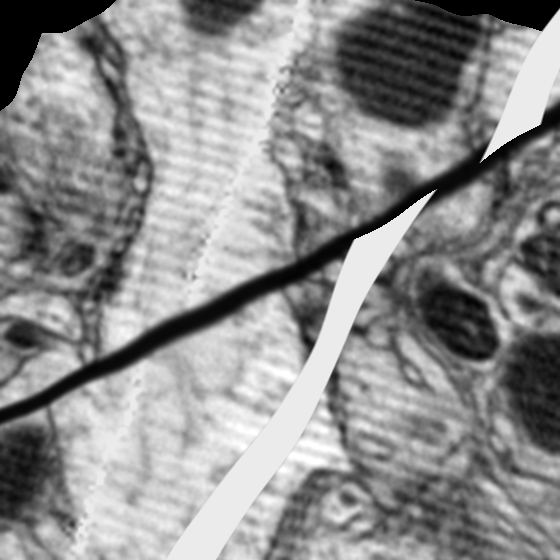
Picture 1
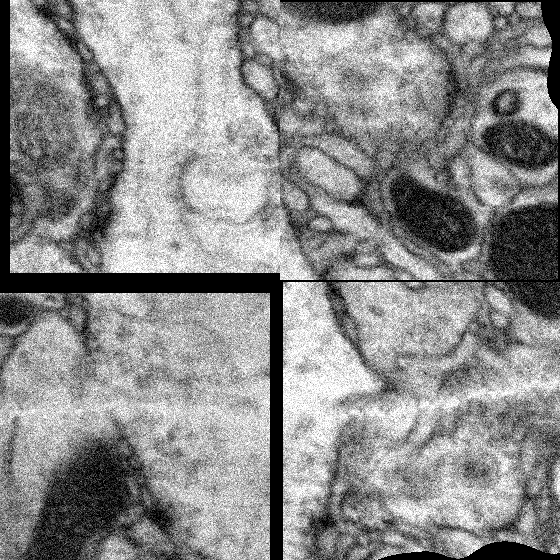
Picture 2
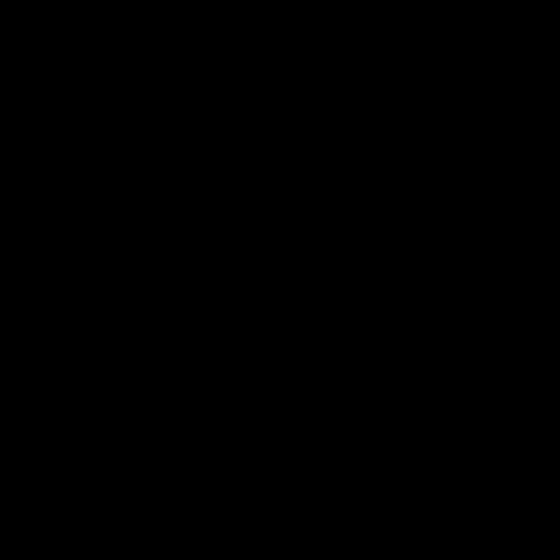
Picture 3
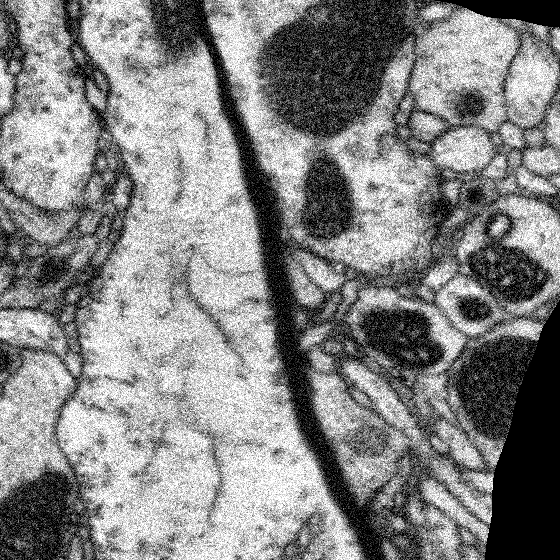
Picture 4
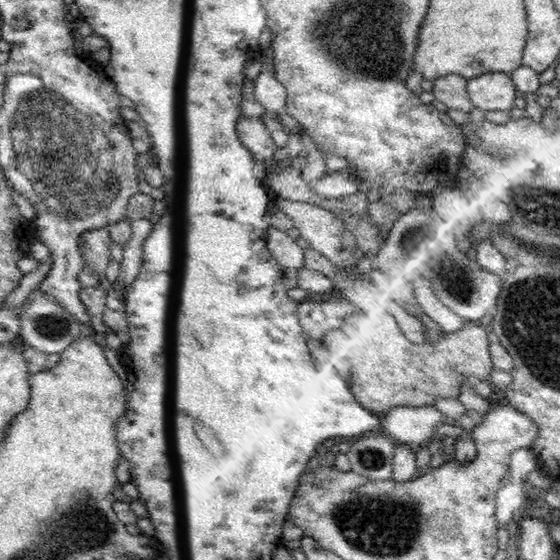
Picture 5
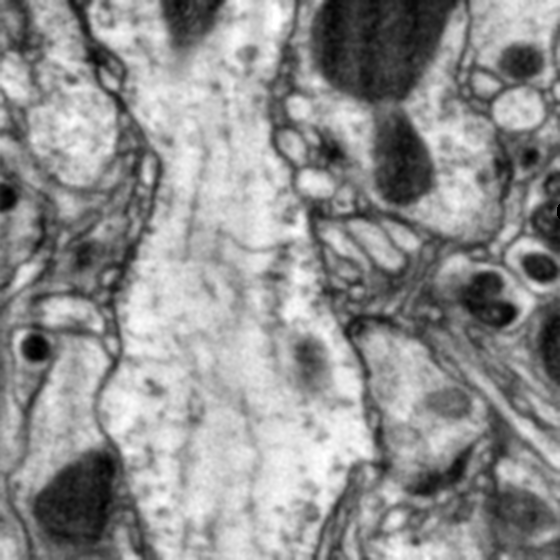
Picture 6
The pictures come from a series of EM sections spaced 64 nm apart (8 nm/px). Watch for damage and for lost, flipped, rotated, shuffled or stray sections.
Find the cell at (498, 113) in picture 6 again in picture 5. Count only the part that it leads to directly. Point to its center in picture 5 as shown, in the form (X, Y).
(494, 91)

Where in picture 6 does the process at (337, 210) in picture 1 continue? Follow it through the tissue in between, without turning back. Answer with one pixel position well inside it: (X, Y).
(315, 183)

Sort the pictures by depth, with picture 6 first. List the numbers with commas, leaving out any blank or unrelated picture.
6, 4, 1, 2, 5

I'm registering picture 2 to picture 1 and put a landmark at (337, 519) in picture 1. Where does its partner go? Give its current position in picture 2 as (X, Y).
(395, 436)

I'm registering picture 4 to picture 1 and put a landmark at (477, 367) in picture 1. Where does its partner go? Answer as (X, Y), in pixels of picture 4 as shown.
(420, 376)

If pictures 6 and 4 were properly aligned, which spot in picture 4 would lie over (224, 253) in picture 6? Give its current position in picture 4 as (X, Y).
(197, 277)

